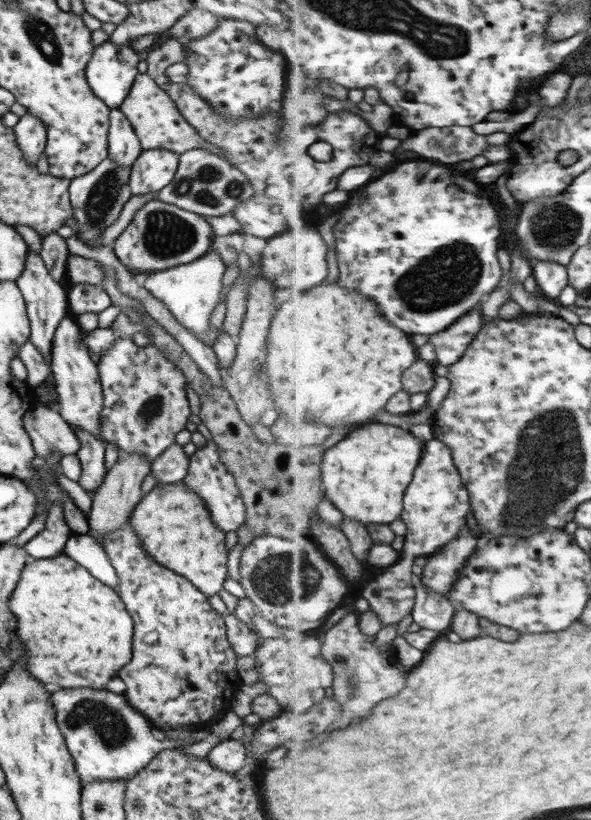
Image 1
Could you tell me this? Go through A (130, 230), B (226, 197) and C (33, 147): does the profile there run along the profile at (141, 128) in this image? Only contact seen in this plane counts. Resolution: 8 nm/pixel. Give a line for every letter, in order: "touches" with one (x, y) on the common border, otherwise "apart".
A: apart
B: touches (206, 150)
C: apart

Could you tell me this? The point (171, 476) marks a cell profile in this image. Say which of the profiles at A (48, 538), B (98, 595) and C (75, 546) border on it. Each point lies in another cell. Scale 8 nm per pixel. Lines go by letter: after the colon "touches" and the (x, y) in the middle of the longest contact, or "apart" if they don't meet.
A: apart
B: apart
C: apart

